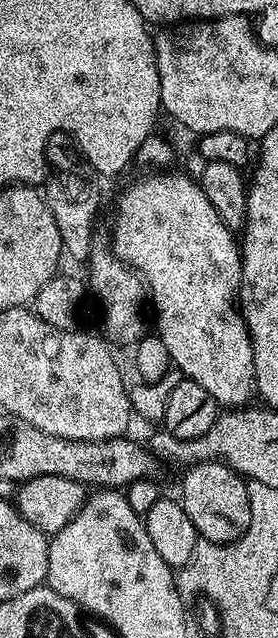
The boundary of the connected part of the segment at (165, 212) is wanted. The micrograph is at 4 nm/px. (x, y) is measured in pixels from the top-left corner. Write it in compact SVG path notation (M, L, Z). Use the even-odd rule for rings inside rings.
M152 171L147 175L140 175L133 185L128 185L124 189L124 194L116 201L116 214L112 217L112 229L110 228L110 240L112 249L116 253L118 260L125 265L138 271L142 278L147 292L150 294L150 305L156 308L156 313L160 316L160 329L158 335L162 343L166 343L166 351L170 351L172 365L183 373L187 380L198 383L198 387L203 387L205 391L210 391L210 395L216 400L217 406L225 410L238 409L249 404L248 401L254 397L256 380L254 379L254 351L252 350L252 340L248 334L248 328L244 322L244 316L240 314L238 298L240 296L240 245L234 238L233 230L222 223L218 211L210 204L210 199L206 199L206 191L202 191L199 180L195 176L187 177L184 173L172 173L173 171Z

